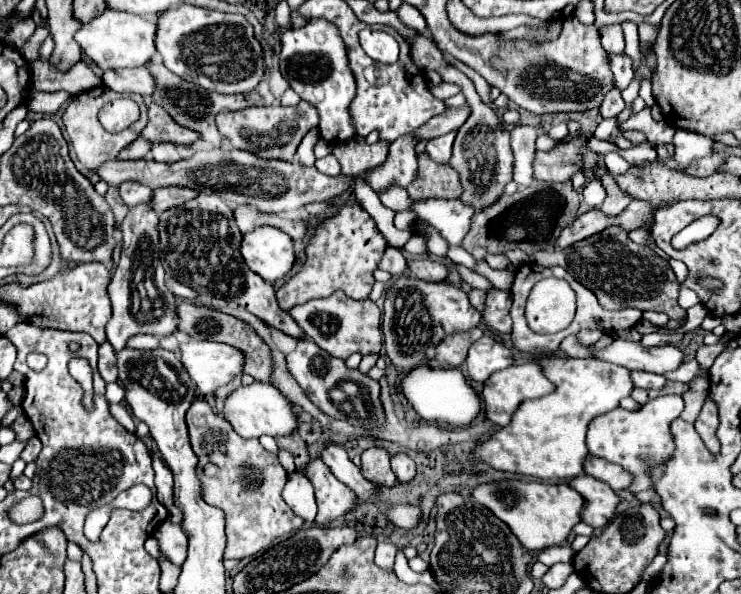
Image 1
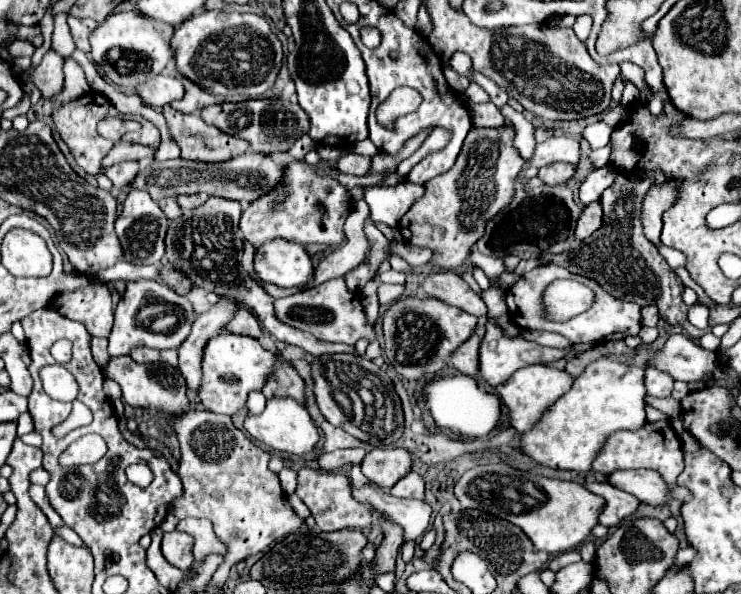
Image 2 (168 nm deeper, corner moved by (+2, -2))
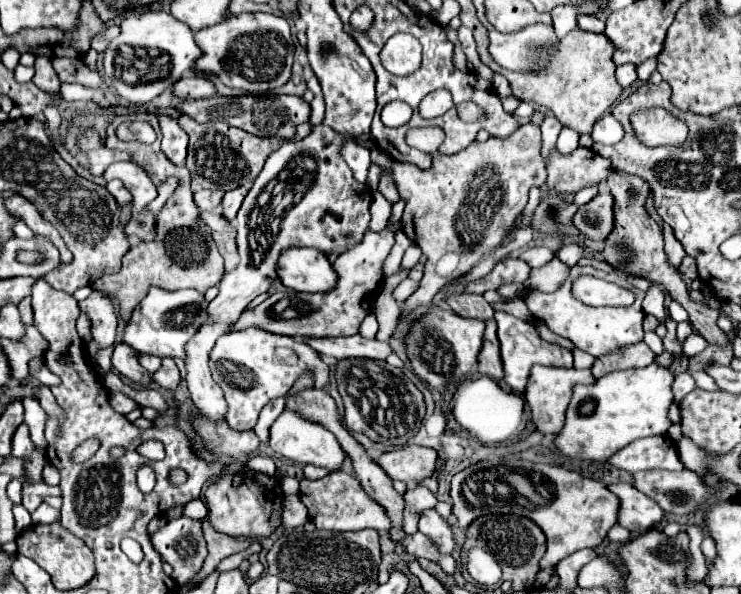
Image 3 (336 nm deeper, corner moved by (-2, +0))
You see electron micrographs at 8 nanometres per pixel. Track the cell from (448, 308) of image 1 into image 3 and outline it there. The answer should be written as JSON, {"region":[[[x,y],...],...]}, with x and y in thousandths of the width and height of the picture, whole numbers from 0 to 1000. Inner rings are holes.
{"region":[[[596,520],[572,527],[559,544],[548,571],[551,577],[548,591],[559,628],[588,655],[623,641],[642,618],[645,594],[650,588],[650,564],[653,564],[653,540],[626,537],[610,524],[596,524]]]}

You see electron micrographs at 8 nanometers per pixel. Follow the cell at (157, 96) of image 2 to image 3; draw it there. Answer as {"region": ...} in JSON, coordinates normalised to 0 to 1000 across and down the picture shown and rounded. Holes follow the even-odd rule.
{"region":[[[248,126],[235,146],[235,160],[243,167],[278,167],[291,160],[291,146],[275,126]]]}

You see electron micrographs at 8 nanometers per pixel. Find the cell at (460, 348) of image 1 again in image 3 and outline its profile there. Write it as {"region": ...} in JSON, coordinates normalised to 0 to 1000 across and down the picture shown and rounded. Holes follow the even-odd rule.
{"region":[[[661,537],[656,540],[656,561],[653,561],[653,584],[645,601],[645,628],[659,631],[667,641],[680,638],[680,621],[677,621],[677,601],[675,601],[675,581],[669,567],[669,540]]]}

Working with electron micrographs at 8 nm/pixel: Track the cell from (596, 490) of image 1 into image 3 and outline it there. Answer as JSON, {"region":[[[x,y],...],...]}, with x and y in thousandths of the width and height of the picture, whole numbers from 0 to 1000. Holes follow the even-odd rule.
{"region":[[[834,813],[823,816],[821,823],[837,837],[839,854],[834,880],[839,887],[850,894],[874,894],[893,877],[896,860],[891,857],[891,850],[883,847],[877,837],[872,837],[866,827],[861,827],[856,816]]]}

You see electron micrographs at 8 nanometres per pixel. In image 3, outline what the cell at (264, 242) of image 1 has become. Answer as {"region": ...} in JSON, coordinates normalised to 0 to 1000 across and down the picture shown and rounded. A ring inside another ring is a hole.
{"region":[[[386,419],[372,456],[386,483],[405,493],[445,493],[456,480],[456,460],[451,460],[448,443],[429,419]]]}

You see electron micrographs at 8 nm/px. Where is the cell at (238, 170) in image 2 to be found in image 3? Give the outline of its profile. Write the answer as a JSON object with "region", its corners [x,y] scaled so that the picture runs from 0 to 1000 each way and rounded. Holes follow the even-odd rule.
{"region":[[[227,301],[224,308],[219,308],[219,311],[213,315],[213,342],[221,345],[221,342],[227,338],[229,325],[232,325],[238,315],[240,315],[240,305],[238,305],[238,301]]]}

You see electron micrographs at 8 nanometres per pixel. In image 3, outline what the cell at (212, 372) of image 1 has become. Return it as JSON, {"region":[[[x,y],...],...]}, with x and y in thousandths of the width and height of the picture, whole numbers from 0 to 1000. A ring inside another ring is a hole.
{"region":[[[345,551],[294,567],[289,588],[283,591],[286,638],[300,652],[305,665],[305,709],[318,726],[343,722],[354,685],[362,675],[381,668],[381,658],[389,658],[402,631],[416,621],[424,625],[424,638],[432,655],[445,645],[445,618],[432,604],[429,591],[397,567],[370,564]]]}

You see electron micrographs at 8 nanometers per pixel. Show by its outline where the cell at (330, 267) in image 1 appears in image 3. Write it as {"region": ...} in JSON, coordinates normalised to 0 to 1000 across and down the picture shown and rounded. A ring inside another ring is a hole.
{"region":[[[510,322],[502,327],[502,340],[499,343],[499,379],[498,384],[502,389],[516,389],[521,382],[521,372],[526,365],[526,355],[529,355],[529,342],[513,328]]]}

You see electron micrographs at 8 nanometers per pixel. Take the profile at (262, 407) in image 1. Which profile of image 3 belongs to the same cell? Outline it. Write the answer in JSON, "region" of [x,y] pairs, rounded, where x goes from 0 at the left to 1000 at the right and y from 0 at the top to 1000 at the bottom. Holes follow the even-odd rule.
{"region":[[[383,692],[364,722],[364,753],[378,763],[386,773],[394,773],[399,779],[421,779],[426,786],[437,786],[443,793],[459,793],[467,773],[467,759],[453,742],[451,729],[445,729],[440,719],[429,712],[410,709],[402,695]]]}

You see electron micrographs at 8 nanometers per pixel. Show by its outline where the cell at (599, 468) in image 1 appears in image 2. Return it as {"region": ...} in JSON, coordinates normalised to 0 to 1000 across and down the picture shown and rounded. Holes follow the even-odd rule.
{"region":[[[858,790],[858,793],[829,793],[821,800],[821,813],[829,820],[861,837],[866,847],[893,850],[901,843],[901,823],[893,803],[877,790]]]}

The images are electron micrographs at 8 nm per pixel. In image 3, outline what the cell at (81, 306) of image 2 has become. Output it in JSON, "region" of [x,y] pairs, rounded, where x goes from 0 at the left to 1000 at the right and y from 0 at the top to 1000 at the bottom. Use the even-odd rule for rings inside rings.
{"region":[[[127,490],[119,503],[108,507],[108,520],[121,530],[124,540],[124,574],[116,577],[116,601],[127,598],[157,577],[157,527],[146,497]]]}

